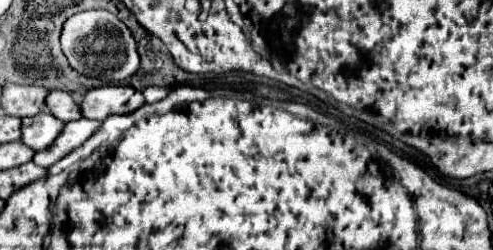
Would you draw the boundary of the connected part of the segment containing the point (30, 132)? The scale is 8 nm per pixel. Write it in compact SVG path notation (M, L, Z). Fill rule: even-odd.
M43 111L41 115L25 117L21 119L21 143L31 147L33 151L43 151L55 141L61 129L63 123L47 111Z

